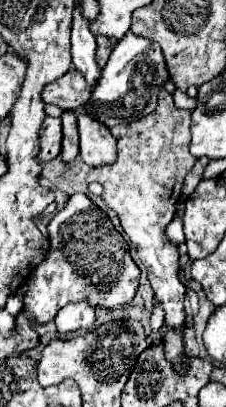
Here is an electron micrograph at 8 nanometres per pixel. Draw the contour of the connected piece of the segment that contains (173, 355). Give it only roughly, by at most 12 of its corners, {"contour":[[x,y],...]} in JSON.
{"contour":[[161,90],[155,112],[111,128],[117,162],[91,168],[131,238],[179,372],[185,286],[163,236],[189,154],[189,110]]}

